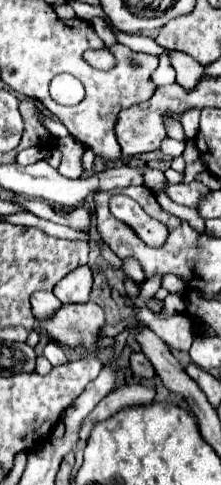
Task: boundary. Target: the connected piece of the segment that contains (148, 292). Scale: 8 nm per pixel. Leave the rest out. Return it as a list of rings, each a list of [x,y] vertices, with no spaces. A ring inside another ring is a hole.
[[[156,274],[142,283],[140,297],[133,299],[136,307],[146,306],[146,301],[152,298],[161,287],[162,277],[163,275]]]

